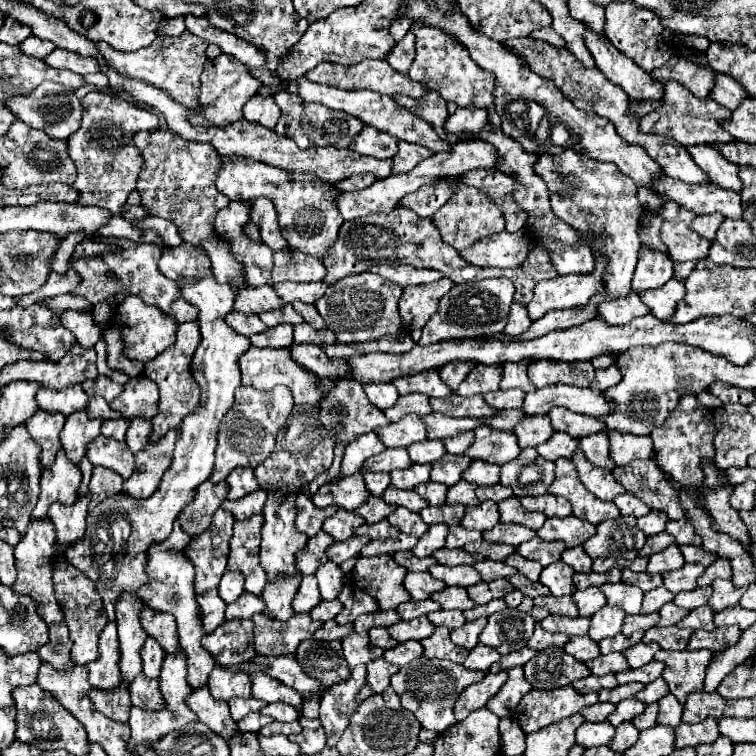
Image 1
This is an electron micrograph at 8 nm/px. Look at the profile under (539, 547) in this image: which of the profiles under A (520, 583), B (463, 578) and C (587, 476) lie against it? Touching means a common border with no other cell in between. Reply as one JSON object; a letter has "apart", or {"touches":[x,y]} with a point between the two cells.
{"A":"apart","B":"apart","C":"apart"}

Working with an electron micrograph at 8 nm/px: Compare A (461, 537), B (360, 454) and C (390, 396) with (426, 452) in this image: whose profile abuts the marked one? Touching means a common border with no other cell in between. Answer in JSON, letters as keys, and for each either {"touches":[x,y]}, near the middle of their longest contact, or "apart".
{"A":"apart","B":"apart","C":"apart"}

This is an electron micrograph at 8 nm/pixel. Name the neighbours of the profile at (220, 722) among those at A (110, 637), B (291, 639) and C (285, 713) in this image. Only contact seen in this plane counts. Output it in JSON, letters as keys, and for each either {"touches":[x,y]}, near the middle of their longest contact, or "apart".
{"A":"apart","B":"apart","C":"apart"}

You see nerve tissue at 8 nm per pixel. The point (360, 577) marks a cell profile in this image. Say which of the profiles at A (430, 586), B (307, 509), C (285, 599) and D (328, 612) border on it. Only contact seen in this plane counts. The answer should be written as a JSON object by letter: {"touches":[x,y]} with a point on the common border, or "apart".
{"A":{"touches":[405,586]},"B":"apart","C":"apart","D":"apart"}

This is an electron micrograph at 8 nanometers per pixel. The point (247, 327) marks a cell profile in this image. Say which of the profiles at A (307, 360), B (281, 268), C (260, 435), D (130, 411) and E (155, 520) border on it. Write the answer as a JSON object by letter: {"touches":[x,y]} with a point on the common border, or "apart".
{"A":"apart","B":"apart","C":"apart","D":"apart","E":{"touches":[232,327]}}

